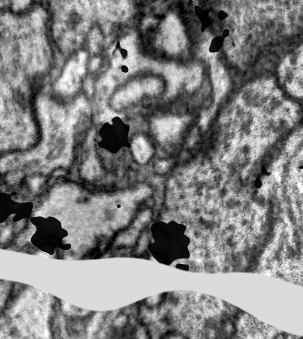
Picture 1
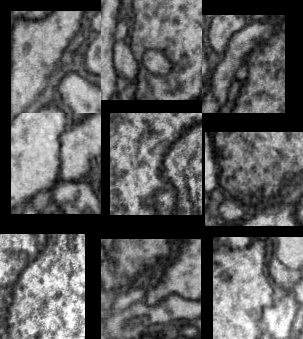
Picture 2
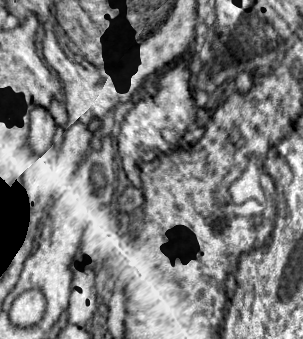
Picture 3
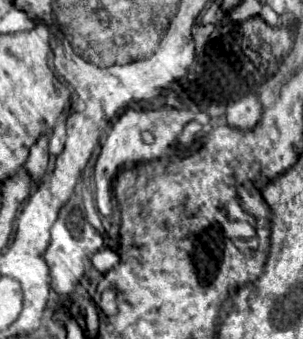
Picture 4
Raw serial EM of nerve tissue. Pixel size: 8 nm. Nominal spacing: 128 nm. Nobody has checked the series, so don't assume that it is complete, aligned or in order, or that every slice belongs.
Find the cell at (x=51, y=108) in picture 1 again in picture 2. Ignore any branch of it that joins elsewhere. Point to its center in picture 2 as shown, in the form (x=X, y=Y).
(x=36, y=46)

